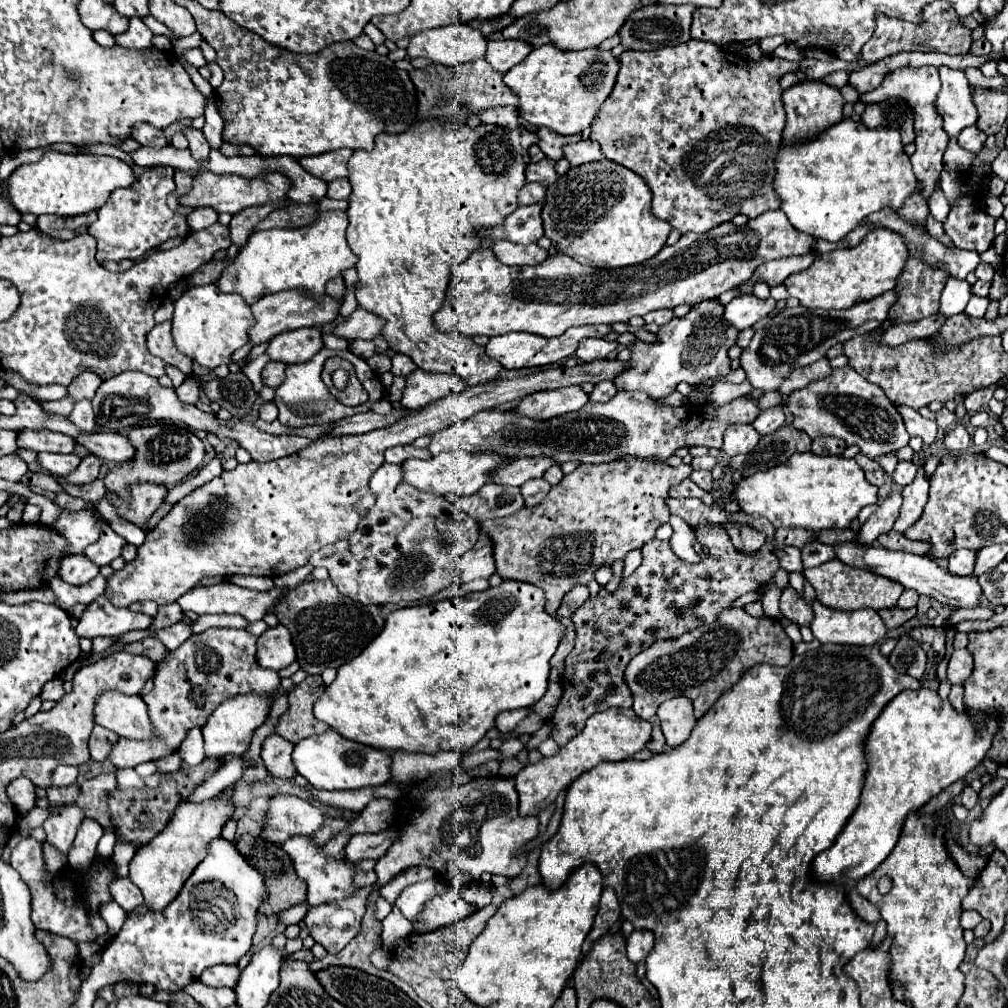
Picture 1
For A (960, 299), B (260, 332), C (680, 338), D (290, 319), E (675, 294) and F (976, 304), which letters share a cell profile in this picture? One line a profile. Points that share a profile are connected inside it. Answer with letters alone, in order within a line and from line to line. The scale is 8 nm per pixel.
A
B D
C
E
F

